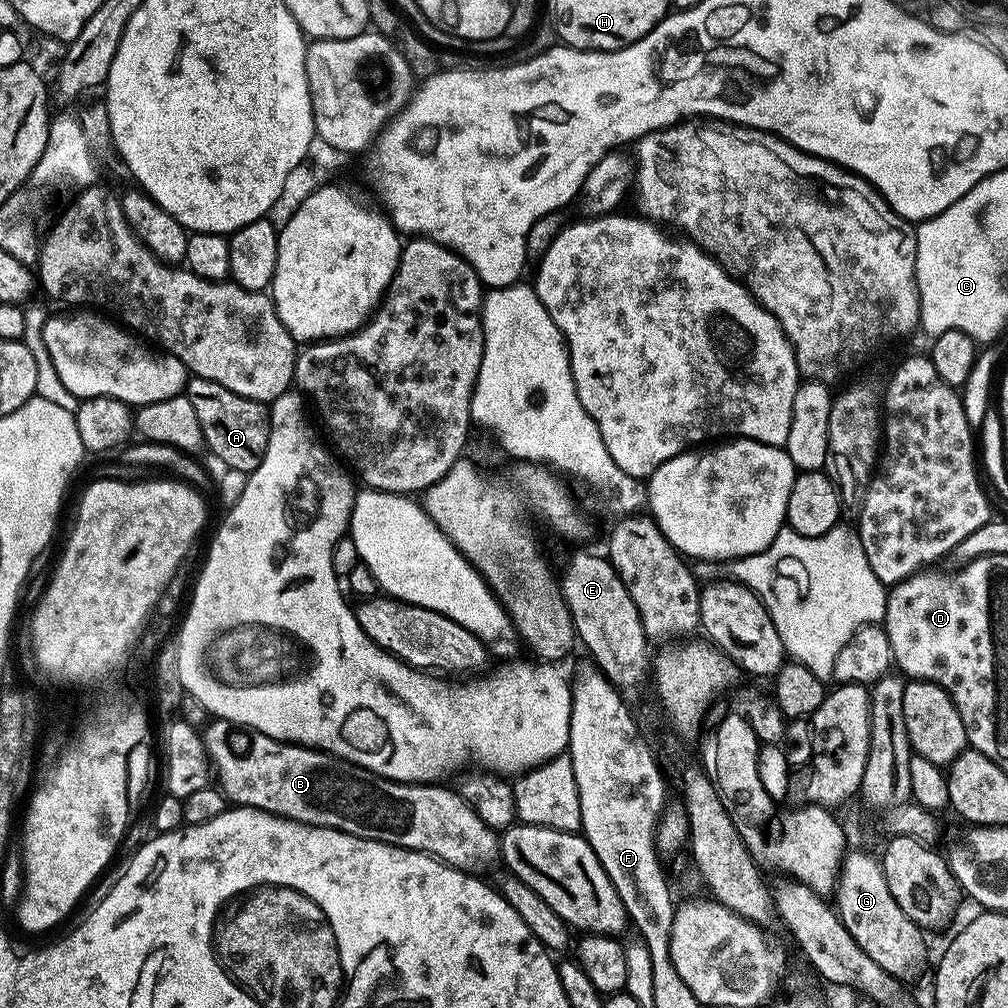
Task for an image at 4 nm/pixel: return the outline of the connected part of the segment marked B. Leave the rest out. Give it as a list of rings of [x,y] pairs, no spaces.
[[[219,718],[213,719],[211,723],[203,729],[204,751],[207,752],[211,767],[214,769],[214,776],[218,781],[218,787],[233,805],[242,808],[257,808],[263,812],[269,812],[274,816],[280,816],[282,819],[293,820],[298,824],[309,824],[315,828],[333,828],[342,830],[346,834],[354,834],[358,838],[367,840],[377,840],[383,844],[393,844],[399,848],[408,848],[411,852],[426,852],[430,856],[443,860],[444,863],[452,865],[453,868],[461,870],[472,870],[475,864],[484,864],[491,856],[495,857],[498,852],[498,836],[482,818],[466,803],[460,796],[459,791],[448,788],[440,788],[439,783],[429,782],[426,784],[399,784],[397,780],[388,780],[384,776],[376,776],[370,770],[366,770],[357,764],[351,764],[340,756],[334,756],[330,752],[322,752],[318,748],[308,748],[305,744],[290,744],[287,740],[275,740],[269,736],[254,734],[250,728],[242,728],[238,724],[231,724],[229,720]]]

